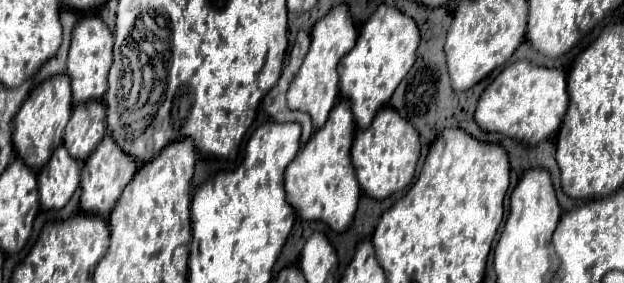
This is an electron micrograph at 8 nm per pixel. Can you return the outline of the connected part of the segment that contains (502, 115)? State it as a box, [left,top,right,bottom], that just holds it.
[475,60,568,144]

